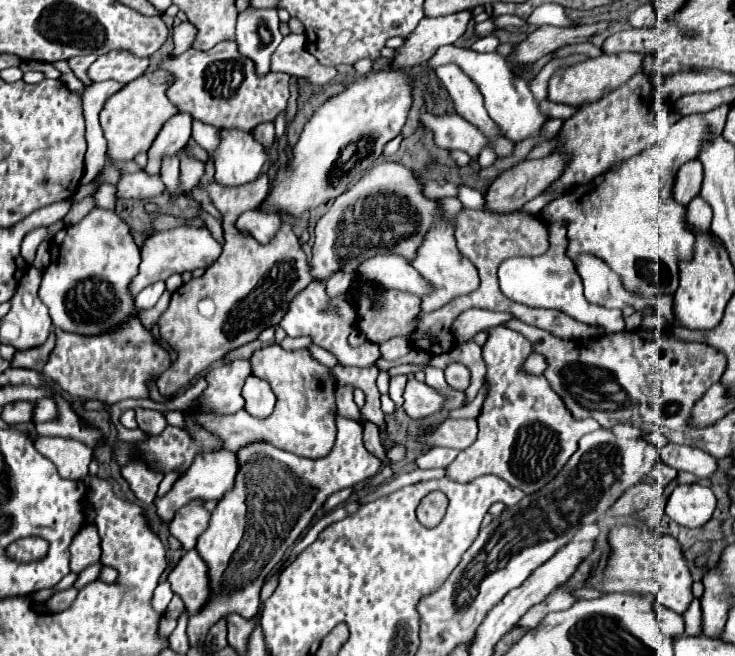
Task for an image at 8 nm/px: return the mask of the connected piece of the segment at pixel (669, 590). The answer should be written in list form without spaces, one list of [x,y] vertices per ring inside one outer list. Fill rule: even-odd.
[[[626,525],[612,527],[608,539],[612,553],[602,565],[602,569],[596,571],[596,575],[590,579],[590,587],[606,593],[652,593],[656,597],[656,603],[676,613],[684,613],[690,607],[694,599],[692,577],[688,573],[688,565],[676,539],[652,535],[646,529]]]

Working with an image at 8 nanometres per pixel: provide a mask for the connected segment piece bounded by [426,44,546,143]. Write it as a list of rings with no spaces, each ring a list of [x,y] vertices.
[[[453,44],[439,47],[436,55],[426,63],[428,67],[436,69],[444,63],[456,63],[462,67],[462,71],[478,85],[482,97],[484,97],[484,105],[486,111],[490,115],[490,119],[496,123],[496,127],[500,129],[500,135],[510,139],[512,143],[524,141],[528,137],[538,137],[542,133],[542,127],[546,123],[544,113],[540,111],[540,103],[534,99],[528,81],[512,75],[512,71],[508,69],[507,62],[503,56],[495,52],[479,53],[469,48],[457,48]]]

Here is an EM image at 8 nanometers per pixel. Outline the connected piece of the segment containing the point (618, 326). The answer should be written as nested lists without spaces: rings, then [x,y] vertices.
[[[550,223],[548,225],[548,251],[540,257],[512,257],[506,259],[498,269],[500,291],[516,303],[534,305],[534,307],[550,307],[562,311],[564,315],[586,323],[586,325],[600,325],[606,333],[616,333],[624,329],[624,317],[620,309],[606,309],[600,305],[592,305],[584,299],[582,281],[576,273],[574,263],[566,255],[568,239],[566,239],[566,223]]]

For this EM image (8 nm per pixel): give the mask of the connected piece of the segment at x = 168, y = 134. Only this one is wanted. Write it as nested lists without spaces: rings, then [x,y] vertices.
[[[176,113],[174,117],[170,117],[148,151],[148,165],[144,171],[148,175],[156,175],[160,171],[162,155],[176,155],[182,147],[186,147],[190,139],[190,129],[192,117],[188,113]]]

